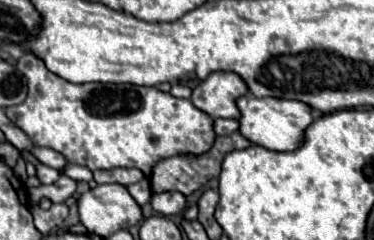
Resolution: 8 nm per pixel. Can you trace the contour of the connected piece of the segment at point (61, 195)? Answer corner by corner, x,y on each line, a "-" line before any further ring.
61,173
61,177
53,185
41,185
41,187
35,187
35,189
29,189
29,201
33,205
37,205
41,197
47,197
53,203
61,203
67,197
71,197
73,193
75,193
75,181

